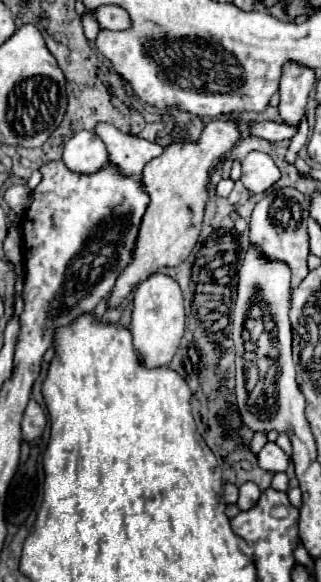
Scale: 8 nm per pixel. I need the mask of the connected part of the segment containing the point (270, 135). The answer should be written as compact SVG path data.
M259 122L251 126L251 134L265 138L269 142L281 142L281 140L289 140L297 134L297 126L289 126L289 124L277 124L277 122Z

